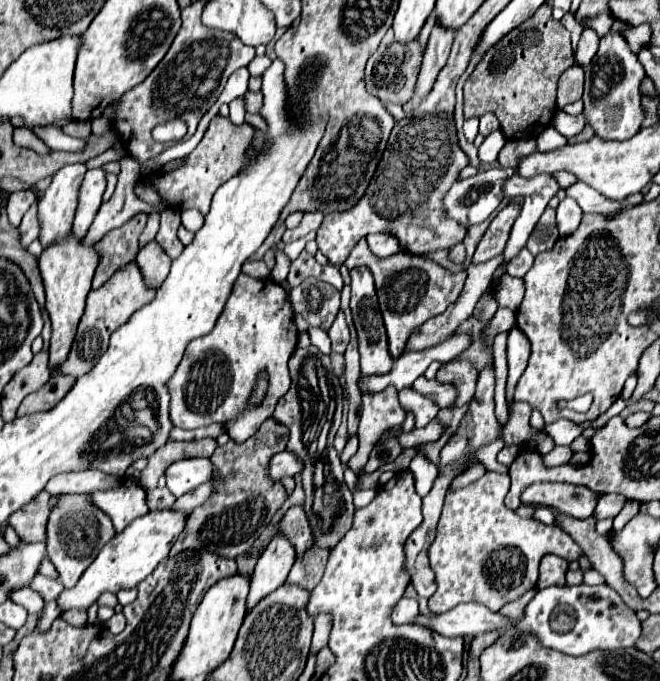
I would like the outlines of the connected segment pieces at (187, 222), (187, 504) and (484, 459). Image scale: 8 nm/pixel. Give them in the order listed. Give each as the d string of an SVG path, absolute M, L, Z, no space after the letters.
M186 209L186 211L182 211L182 225L188 231L196 233L204 225L204 215L198 209Z
M210 480L210 483L204 483L204 485L200 485L200 487L196 487L194 491L190 491L190 493L186 493L186 495L182 495L180 499L176 499L174 509L190 513L192 509L196 509L198 505L202 505L202 503L208 499L208 495L212 493L214 485L215 482Z
M501 438L480 447L474 455L472 455L472 463L482 463L486 471L496 471L496 473L504 473L504 465L500 465L496 459L496 454L504 447L504 442Z

